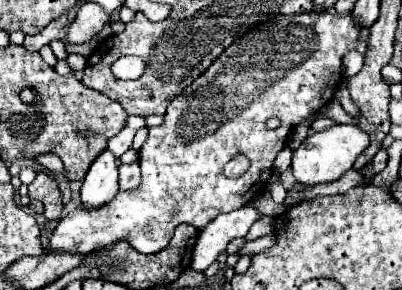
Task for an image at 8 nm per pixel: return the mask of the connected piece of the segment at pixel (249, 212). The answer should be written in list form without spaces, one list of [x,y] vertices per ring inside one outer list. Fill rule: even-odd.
[[[245,204],[227,214],[219,214],[201,230],[193,250],[191,268],[205,270],[209,264],[217,260],[221,252],[226,251],[229,240],[243,238],[259,218],[259,210],[251,204]]]

